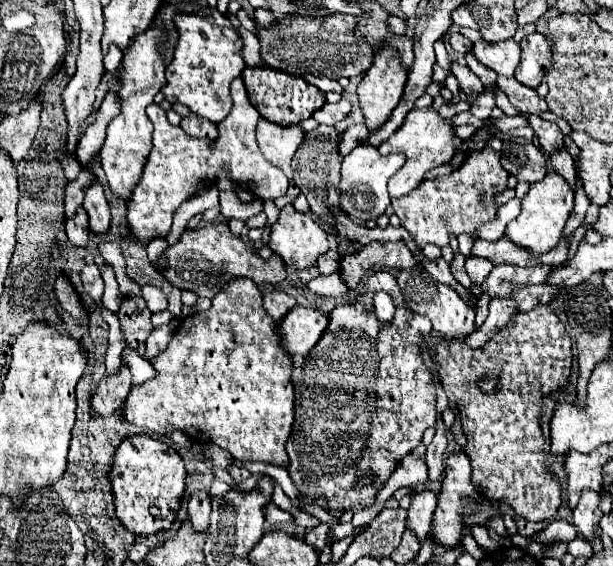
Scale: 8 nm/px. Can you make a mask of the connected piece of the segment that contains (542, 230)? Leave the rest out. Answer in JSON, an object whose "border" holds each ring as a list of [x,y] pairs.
{"border":[[[553,173],[553,175],[545,177],[543,181],[537,181],[529,187],[527,195],[521,199],[521,213],[515,221],[511,221],[507,225],[505,235],[517,247],[523,247],[533,257],[539,257],[543,253],[549,253],[557,245],[571,209],[573,209],[573,191],[561,175]]]}

